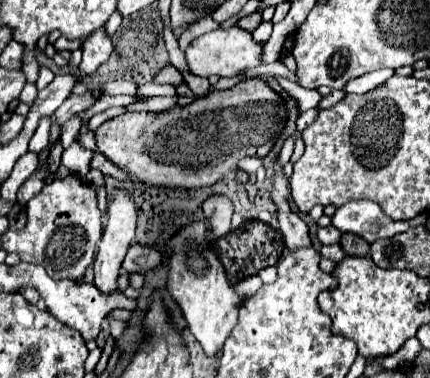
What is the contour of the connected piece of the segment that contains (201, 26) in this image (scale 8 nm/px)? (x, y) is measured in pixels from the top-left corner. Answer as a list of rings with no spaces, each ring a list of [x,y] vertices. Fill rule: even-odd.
[[[206,16],[206,18],[202,18],[202,20],[196,20],[196,22],[192,22],[186,30],[184,30],[184,34],[180,36],[180,48],[182,50],[186,50],[186,46],[194,40],[194,38],[198,38],[198,36],[202,36],[202,34],[206,34],[206,32],[210,32],[210,30],[216,30],[216,28],[220,28],[220,24],[218,22],[214,22],[210,16]]]

